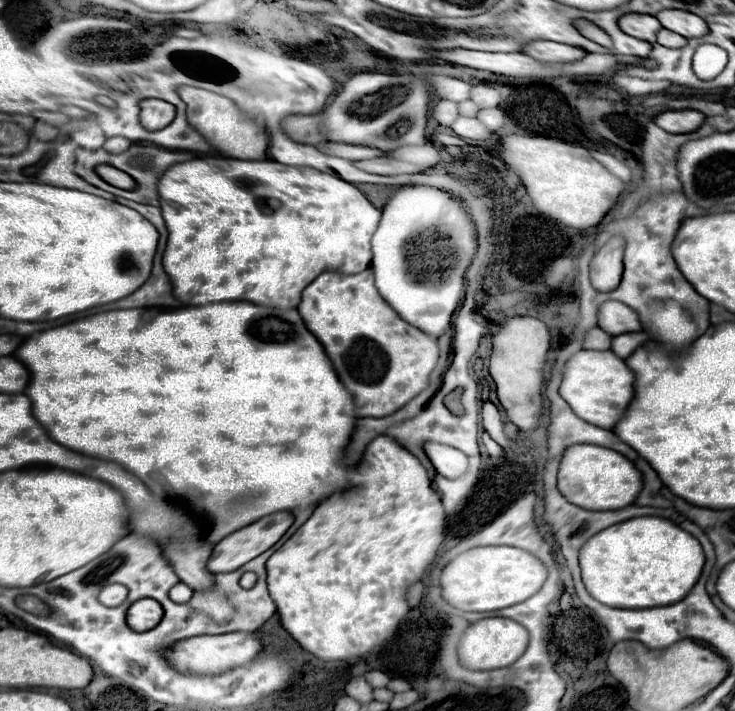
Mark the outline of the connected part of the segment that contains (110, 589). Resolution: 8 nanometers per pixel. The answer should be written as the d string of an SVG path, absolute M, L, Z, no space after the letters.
M106 585L98 595L100 603L104 603L106 607L118 607L126 601L126 597L128 597L128 589L124 585Z

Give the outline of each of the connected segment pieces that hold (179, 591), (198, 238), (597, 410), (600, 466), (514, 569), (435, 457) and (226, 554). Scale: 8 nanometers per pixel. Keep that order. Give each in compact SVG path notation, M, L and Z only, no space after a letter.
M178 583L170 589L170 599L176 603L186 603L186 601L190 601L190 597L192 597L192 589L184 583Z
M194 157L186 163L176 163L174 167L168 167L166 175L162 175L162 179L158 181L158 193L160 193L162 217L168 227L164 269L172 279L174 295L186 305L190 303L206 305L206 303L216 303L216 301L250 301L250 303L268 305L268 307L296 307L300 303L300 295L304 287L310 285L326 269L334 269L340 273L360 273L362 269L370 267L370 261L372 261L370 237L378 227L380 211L352 183L342 181L334 175L328 175L310 167L288 167L272 159L238 161L238 159L226 159L226 157Z
M578 351L566 363L560 395L580 419L602 429L614 429L634 399L634 371L614 351Z
M574 445L570 447L560 463L558 489L574 505L586 507L588 511L614 511L636 503L644 487L644 477L636 465L624 455L598 447L598 445Z
M476 547L452 559L440 577L442 597L460 611L490 613L526 601L542 589L548 569L532 553L518 547Z
M426 443L424 451L430 457L436 471L448 479L458 479L468 471L468 457L454 447L440 443Z
M280 511L234 531L214 547L208 559L208 569L212 573L228 573L240 569L242 565L270 549L290 525L292 513Z

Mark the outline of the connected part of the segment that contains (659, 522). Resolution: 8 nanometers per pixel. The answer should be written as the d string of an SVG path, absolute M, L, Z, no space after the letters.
M634 517L612 525L580 549L582 581L588 593L610 607L650 609L682 601L704 569L704 551L698 539L662 517Z

